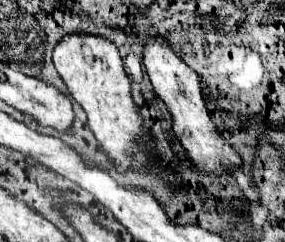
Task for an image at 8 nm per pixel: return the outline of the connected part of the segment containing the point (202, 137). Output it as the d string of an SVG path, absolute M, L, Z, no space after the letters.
M144 35L144 67L154 85L154 93L168 105L174 117L174 133L178 135L182 147L196 163L196 167L212 173L222 173L240 165L240 157L216 131L210 113L204 107L200 93L200 77L182 61L182 57L172 49L172 45L162 35Z

